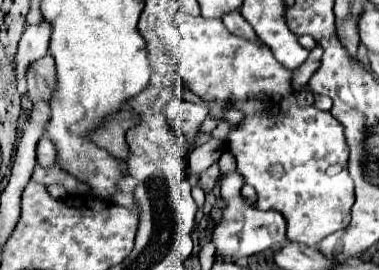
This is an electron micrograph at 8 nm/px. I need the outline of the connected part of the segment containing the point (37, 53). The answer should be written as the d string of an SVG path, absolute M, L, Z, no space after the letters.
M42 20L40 24L30 24L24 34L22 40L18 44L18 54L16 54L16 74L24 74L26 68L36 60L42 58L48 52L48 44L50 44L50 22Z

